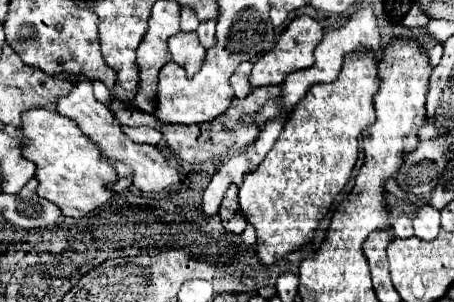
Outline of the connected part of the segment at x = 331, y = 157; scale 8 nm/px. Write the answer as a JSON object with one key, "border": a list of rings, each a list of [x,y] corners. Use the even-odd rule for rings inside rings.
{"border":[[[374,51],[354,53],[346,57],[340,77],[334,83],[312,85],[306,97],[294,107],[290,119],[286,121],[280,137],[276,139],[270,153],[258,165],[254,173],[244,177],[240,187],[240,211],[248,223],[256,229],[256,255],[260,265],[268,267],[276,263],[282,255],[308,245],[320,221],[326,217],[332,201],[348,183],[352,169],[358,161],[358,137],[360,131],[374,123],[374,95],[378,91],[378,71],[374,61]]]}

